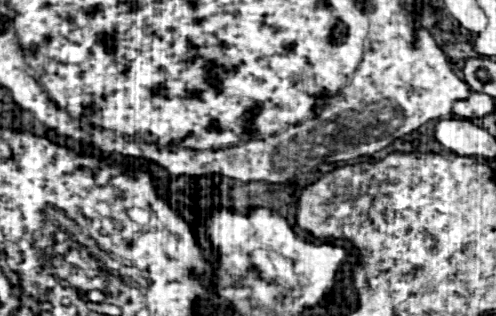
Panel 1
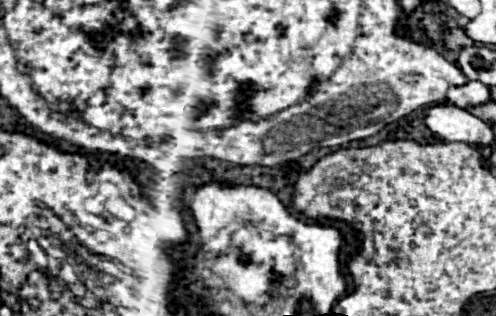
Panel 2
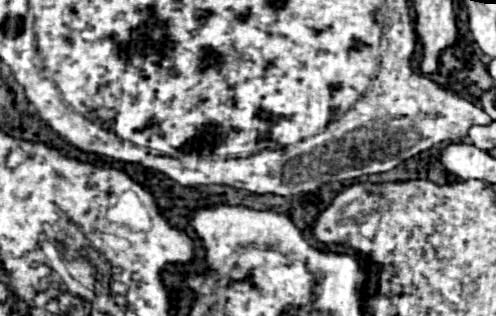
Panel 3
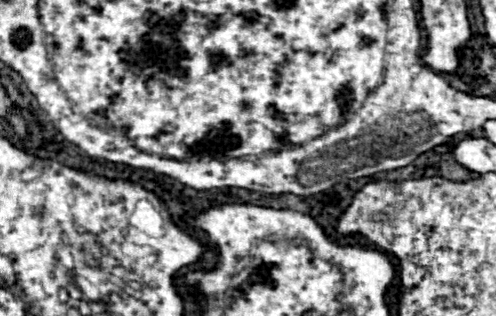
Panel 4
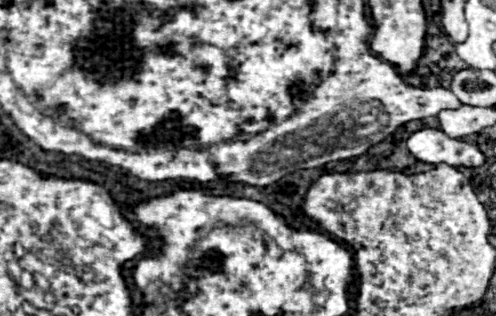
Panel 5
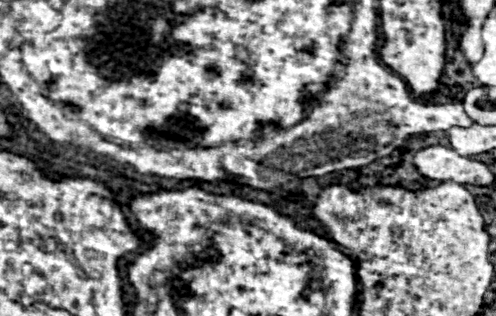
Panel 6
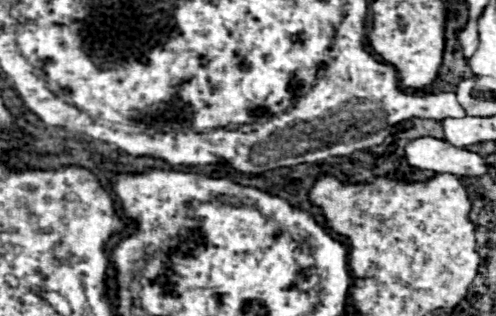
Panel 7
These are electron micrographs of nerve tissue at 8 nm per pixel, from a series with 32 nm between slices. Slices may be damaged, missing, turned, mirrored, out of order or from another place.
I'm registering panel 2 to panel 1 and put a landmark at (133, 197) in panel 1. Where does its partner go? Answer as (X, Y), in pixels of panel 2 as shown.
(119, 193)

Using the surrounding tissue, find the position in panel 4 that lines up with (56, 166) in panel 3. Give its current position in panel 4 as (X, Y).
(71, 175)

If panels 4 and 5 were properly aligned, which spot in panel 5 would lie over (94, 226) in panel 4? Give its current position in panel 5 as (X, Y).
(47, 219)

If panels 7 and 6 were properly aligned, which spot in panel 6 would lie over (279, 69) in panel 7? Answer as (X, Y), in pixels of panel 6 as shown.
(287, 83)

